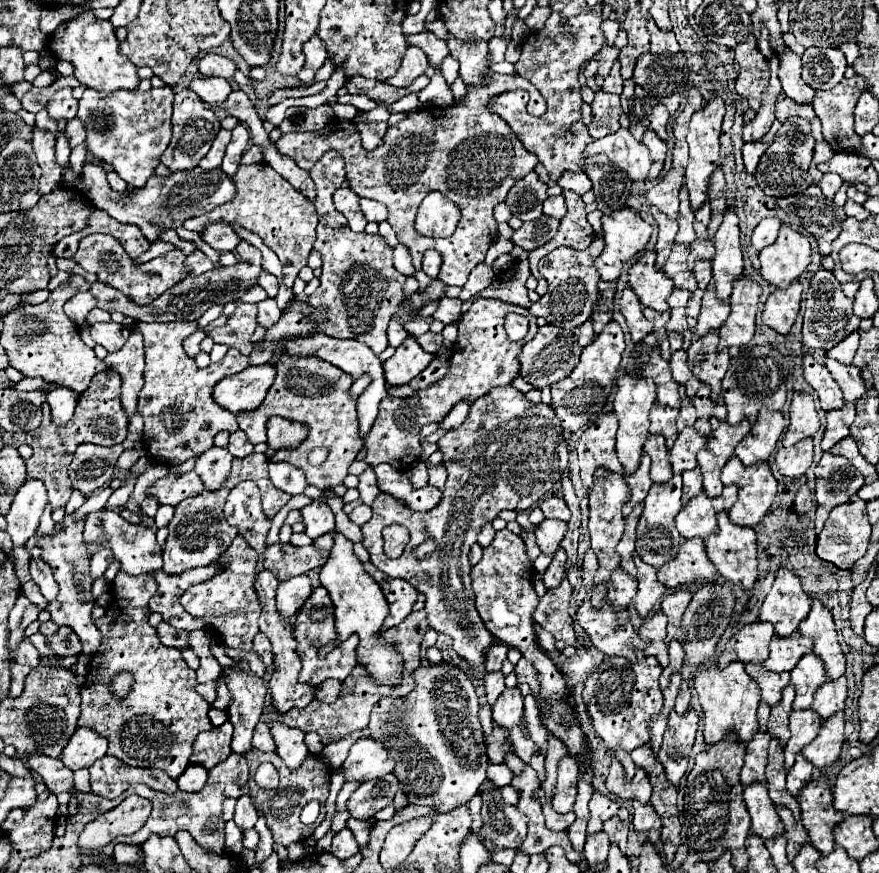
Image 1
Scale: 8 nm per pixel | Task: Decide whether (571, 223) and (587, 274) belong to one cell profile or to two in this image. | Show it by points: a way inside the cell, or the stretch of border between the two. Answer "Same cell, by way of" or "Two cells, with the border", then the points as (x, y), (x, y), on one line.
Two cells, with the border (555, 249), (557, 249), (557, 247), (560, 246), (571, 246), (573, 249), (576, 250), (588, 249), (597, 236)

